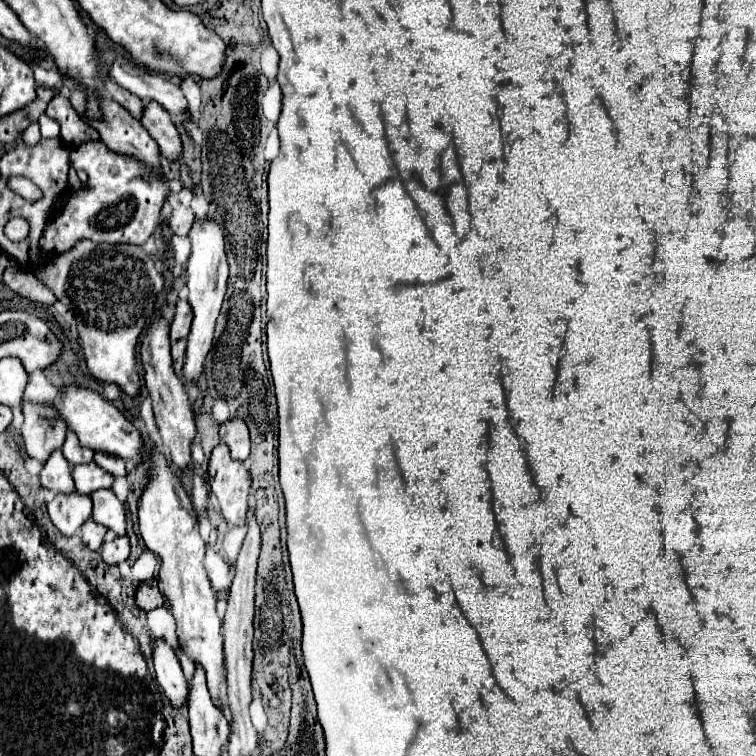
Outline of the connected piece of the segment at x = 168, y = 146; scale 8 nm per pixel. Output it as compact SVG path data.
M148 103L144 113L142 113L142 125L148 129L148 133L152 135L152 139L158 143L160 153L174 161L180 151L182 151L182 143L180 143L180 133L176 129L176 125L170 119L170 113L162 109L162 105L156 103Z

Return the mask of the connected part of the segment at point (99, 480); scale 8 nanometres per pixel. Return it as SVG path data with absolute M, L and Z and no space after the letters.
M94 461L88 465L76 465L72 469L72 477L76 483L76 491L82 495L90 495L96 489L110 489L114 483L114 477L100 469Z

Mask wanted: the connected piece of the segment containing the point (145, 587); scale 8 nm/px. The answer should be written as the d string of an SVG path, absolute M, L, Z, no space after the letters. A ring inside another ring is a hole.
M156 579L146 581L146 583L142 583L138 587L138 591L136 591L136 603L144 611L152 611L152 609L164 607L164 595L160 593Z

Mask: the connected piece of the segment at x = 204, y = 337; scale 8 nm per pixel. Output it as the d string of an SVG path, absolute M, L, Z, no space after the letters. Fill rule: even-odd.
M196 221L190 231L190 241L192 241L192 253L190 253L190 261L186 267L186 285L190 289L188 301L194 311L194 321L192 321L192 331L188 335L188 349L186 349L182 379L188 383L196 383L202 375L204 361L212 349L216 317L220 313L220 307L226 295L228 263L226 263L226 251L224 251L224 235L222 235L222 229L214 221Z

